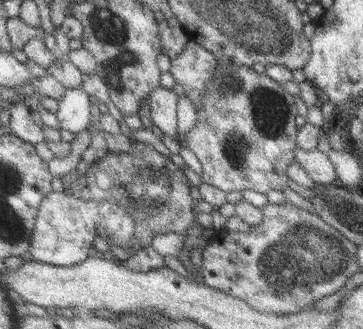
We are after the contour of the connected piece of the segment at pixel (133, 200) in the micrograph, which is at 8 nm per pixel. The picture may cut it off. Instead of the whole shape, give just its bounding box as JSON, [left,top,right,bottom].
[60,141,196,260]

